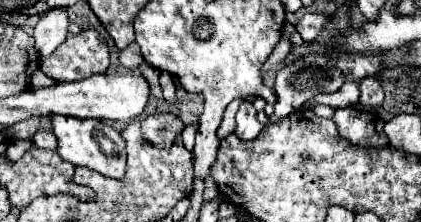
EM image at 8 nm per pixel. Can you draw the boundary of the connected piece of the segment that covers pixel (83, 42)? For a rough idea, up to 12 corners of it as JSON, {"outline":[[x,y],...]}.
{"outline":[[97,30],[69,36],[39,68],[55,80],[105,74],[109,48]]}

